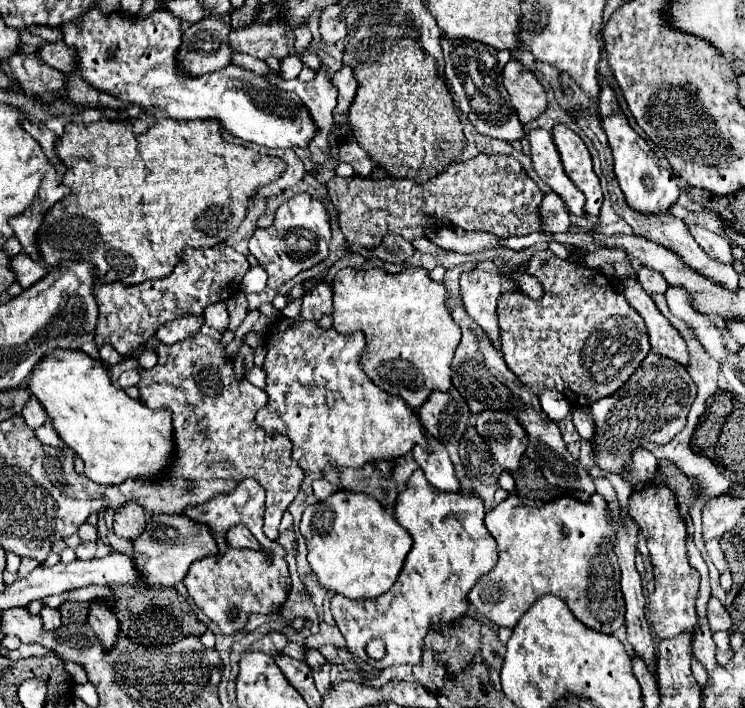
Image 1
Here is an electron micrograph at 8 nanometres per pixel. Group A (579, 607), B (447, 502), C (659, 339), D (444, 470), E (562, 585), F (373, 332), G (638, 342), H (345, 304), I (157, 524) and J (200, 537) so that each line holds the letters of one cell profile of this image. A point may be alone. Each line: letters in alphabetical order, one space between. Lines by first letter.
A E
B
C
D
F H
G
I J

